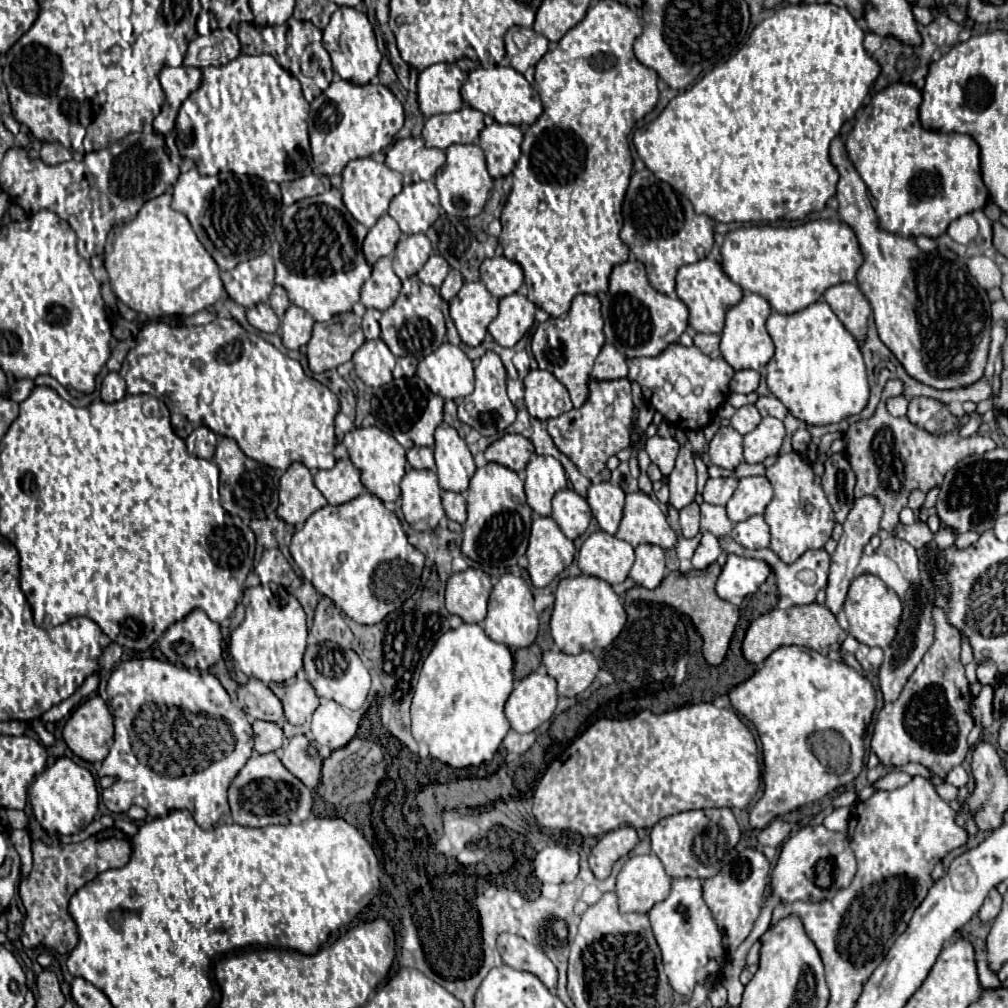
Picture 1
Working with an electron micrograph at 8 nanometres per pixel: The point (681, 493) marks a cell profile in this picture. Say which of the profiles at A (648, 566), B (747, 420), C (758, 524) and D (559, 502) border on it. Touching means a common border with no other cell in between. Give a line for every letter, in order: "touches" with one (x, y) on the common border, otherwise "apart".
A: apart
B: apart
C: apart
D: apart

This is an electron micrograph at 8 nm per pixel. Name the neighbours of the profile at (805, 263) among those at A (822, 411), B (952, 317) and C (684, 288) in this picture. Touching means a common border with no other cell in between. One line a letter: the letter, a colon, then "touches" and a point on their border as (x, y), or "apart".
A: touches (797, 310)
B: touches (858, 246)
C: touches (730, 278)

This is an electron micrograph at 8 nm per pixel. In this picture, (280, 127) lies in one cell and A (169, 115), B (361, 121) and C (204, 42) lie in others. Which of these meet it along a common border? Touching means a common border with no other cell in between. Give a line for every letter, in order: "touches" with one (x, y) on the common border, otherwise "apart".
A: touches (186, 98)
B: touches (308, 137)
C: touches (230, 61)

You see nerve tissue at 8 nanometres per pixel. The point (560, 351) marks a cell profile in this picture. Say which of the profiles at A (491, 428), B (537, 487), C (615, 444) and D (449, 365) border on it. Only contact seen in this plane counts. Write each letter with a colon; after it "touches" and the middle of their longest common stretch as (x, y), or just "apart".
A: apart
B: apart
C: touches (587, 395)
D: apart

